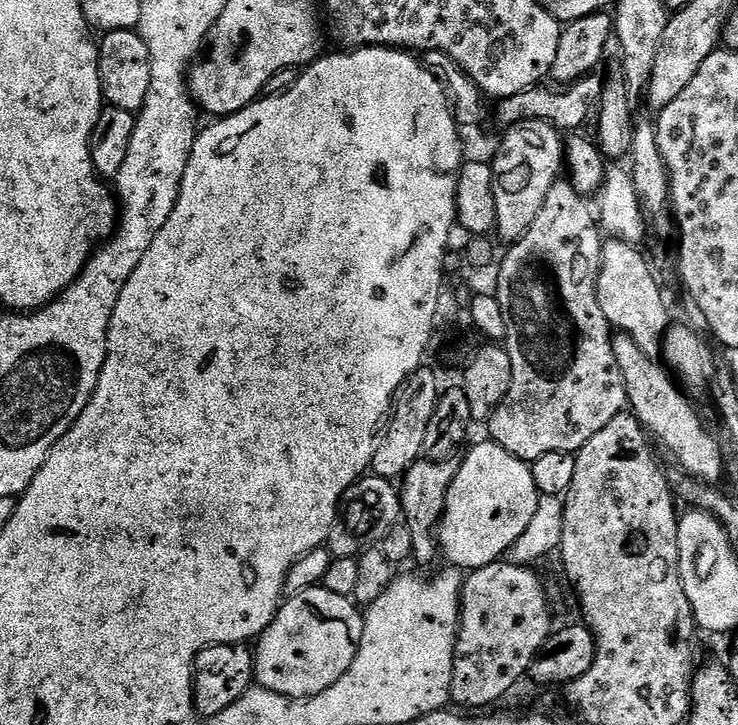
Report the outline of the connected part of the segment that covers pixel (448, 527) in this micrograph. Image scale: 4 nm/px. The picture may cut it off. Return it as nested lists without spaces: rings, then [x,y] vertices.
[[[487,442],[488,444],[476,444],[472,449],[467,449],[468,457],[463,457],[460,460],[460,469],[454,478],[454,482],[448,491],[446,498],[446,506],[444,507],[444,519],[442,521],[442,556],[448,559],[449,565],[455,566],[461,570],[475,570],[486,566],[487,564],[495,564],[501,559],[500,556],[504,551],[515,549],[516,543],[519,542],[520,537],[530,524],[531,518],[534,516],[535,511],[538,510],[540,492],[536,489],[536,483],[532,477],[531,467],[525,461],[519,460],[517,456],[511,456],[506,449],[500,444],[495,442]]]

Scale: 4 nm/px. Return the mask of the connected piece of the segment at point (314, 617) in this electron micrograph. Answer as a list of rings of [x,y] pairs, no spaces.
[[[322,586],[291,593],[276,611],[274,622],[270,622],[268,629],[255,641],[255,683],[274,694],[290,698],[310,698],[322,694],[322,690],[334,686],[334,682],[338,682],[338,678],[350,670],[363,633],[361,609],[349,597],[334,594]]]

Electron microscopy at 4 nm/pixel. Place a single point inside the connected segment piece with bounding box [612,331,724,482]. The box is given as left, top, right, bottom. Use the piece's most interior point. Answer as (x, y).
(655, 398)

